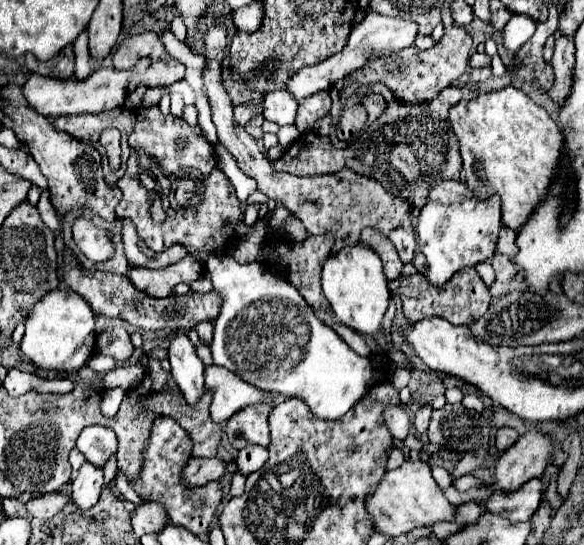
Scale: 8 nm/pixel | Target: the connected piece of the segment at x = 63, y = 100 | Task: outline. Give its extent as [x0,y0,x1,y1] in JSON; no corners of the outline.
[23,59,149,115]

